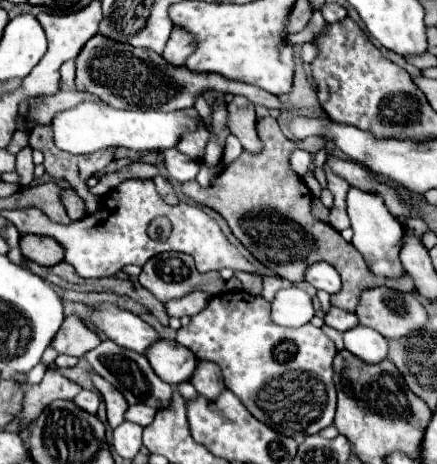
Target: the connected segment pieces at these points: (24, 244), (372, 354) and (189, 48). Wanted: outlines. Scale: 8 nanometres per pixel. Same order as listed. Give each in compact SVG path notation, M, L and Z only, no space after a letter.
M24 236L20 238L20 250L40 266L56 266L64 260L64 248L50 236Z
M354 326L342 334L344 348L362 358L368 364L376 364L388 356L388 342L380 336L380 332L366 328L366 326Z
M174 28L162 52L162 58L172 66L182 66L186 62L186 56L190 56L190 52L194 52L194 40L190 40L186 32L178 32L178 28Z

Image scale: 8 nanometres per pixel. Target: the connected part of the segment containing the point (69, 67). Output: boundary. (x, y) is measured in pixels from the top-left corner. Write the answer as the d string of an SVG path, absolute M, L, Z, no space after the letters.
M72 60L66 62L66 64L60 68L60 72L62 72L62 84L64 84L68 90L76 90L76 86L74 86L74 62L72 62Z

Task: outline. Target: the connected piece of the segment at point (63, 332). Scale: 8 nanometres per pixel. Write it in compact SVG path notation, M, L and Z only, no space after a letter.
M68 316L62 322L62 328L58 330L58 334L52 338L52 348L58 354L68 354L78 358L90 352L92 348L96 348L98 344L100 344L98 334L86 328L86 324L76 316Z

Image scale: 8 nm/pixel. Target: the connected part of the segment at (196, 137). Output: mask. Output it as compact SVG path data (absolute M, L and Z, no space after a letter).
M208 130L192 132L190 136L184 136L184 138L182 138L182 144L178 144L178 150L180 150L182 154L186 154L188 158L200 162L202 156L204 156L206 144L208 144Z

